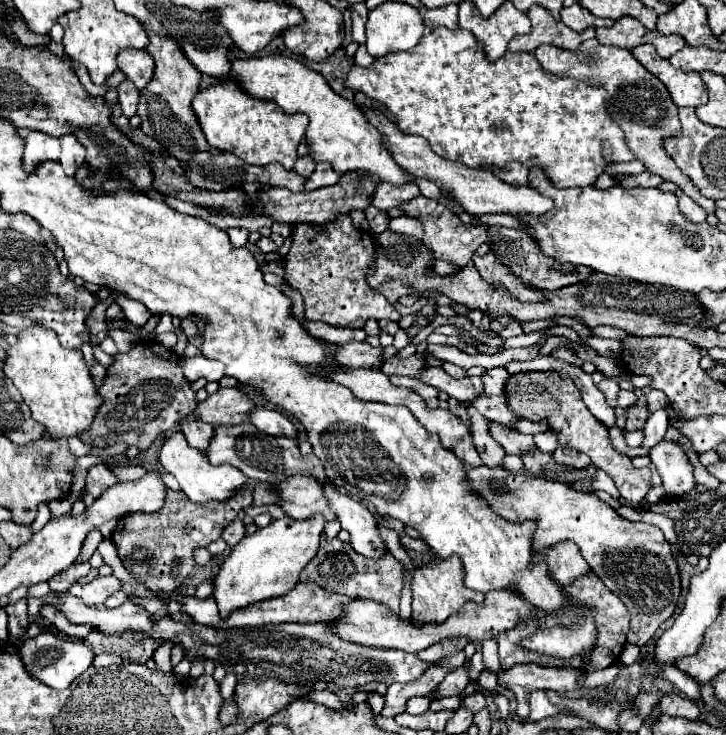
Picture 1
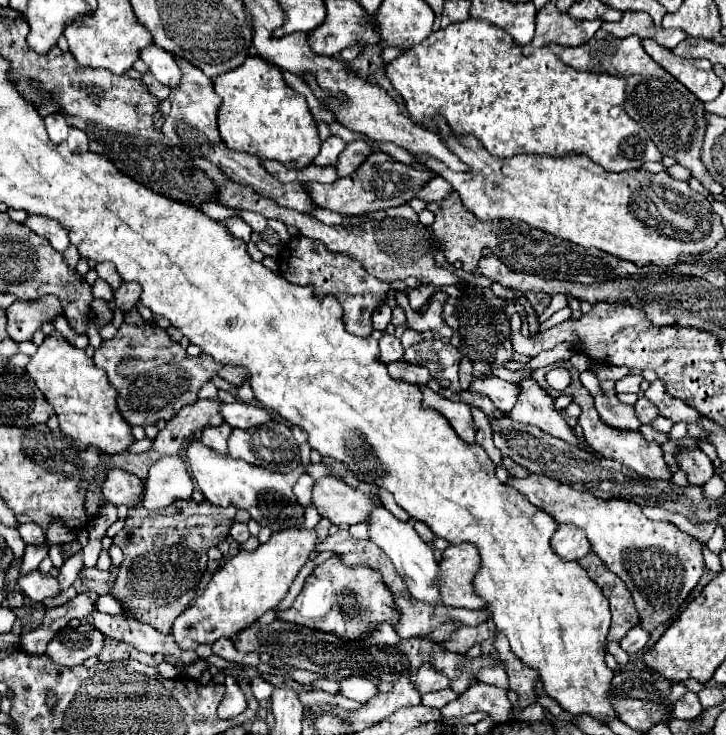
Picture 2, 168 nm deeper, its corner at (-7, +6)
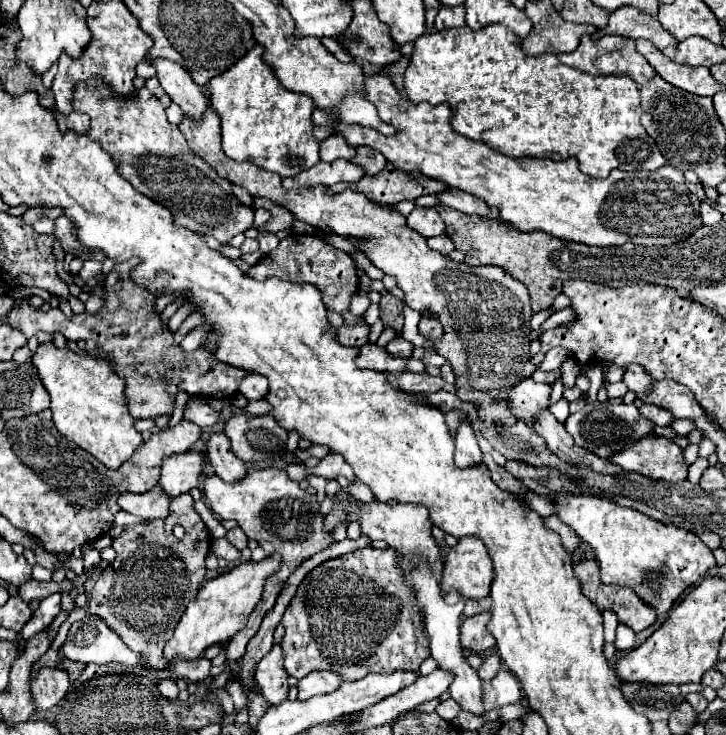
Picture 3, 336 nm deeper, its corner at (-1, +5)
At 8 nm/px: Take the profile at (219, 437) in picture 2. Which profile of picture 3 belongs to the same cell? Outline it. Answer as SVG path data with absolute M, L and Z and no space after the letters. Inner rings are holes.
M221 432L211 434L209 444L207 444L207 456L209 456L209 462L215 470L215 474L223 482L239 482L249 472L249 464L233 454L233 450L229 446L229 438L225 438L225 434L221 434Z

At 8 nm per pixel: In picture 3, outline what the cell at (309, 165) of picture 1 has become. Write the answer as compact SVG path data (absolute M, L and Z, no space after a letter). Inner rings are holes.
M331 134L327 140L321 142L321 160L337 160L337 158L347 158L351 160L355 156L355 148L347 146L347 142L339 134Z

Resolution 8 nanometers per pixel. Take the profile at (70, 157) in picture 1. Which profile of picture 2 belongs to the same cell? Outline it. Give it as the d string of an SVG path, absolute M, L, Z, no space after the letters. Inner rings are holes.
M69 129L69 137L67 137L67 145L71 149L71 153L85 153L89 149L89 139L81 129Z

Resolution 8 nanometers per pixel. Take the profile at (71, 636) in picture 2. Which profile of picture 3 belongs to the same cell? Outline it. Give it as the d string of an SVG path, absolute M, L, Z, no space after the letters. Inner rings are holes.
M89 614L87 624L77 622L77 626L71 628L71 636L65 640L61 652L69 660L85 664L141 664L141 658L137 658L137 654L133 654L133 650L119 638L119 634L111 630L97 614Z

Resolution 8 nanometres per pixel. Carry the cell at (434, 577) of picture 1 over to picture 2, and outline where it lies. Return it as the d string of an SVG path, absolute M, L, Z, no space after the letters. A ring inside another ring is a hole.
M471 543L449 545L439 559L439 593L441 603L447 607L479 609L485 603L479 601L471 581L479 569L479 551Z

